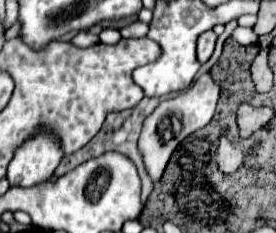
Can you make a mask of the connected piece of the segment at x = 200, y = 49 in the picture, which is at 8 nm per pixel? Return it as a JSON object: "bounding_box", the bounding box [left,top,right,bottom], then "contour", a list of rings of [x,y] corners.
{"bounding_box":[197,31,217,63],"contour":[[[207,31],[207,33],[203,33],[203,37],[199,37],[199,41],[197,41],[197,59],[199,59],[199,63],[205,63],[213,55],[215,41],[217,41],[217,35],[213,31]]]}

